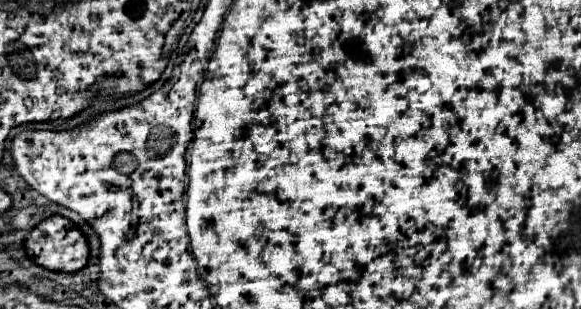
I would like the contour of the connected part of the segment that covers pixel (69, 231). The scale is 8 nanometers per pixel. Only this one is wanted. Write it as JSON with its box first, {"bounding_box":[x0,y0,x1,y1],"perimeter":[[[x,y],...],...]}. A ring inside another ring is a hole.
{"bounding_box":[25,216,89,272],"perimeter":[[[49,216],[39,222],[25,238],[25,252],[35,264],[53,272],[77,272],[87,264],[89,246],[83,232],[63,216]]]}

